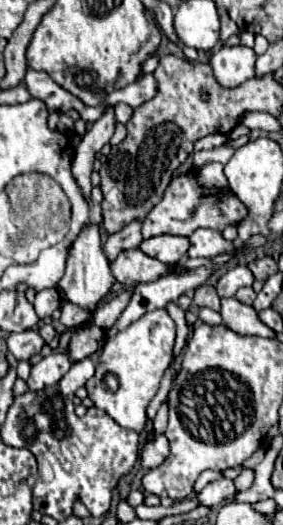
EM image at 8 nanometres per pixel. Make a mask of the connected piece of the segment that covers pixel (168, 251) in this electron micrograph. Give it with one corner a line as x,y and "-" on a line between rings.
155,235
153,239
143,239
139,249
163,263
177,263
187,253
189,239
179,235

